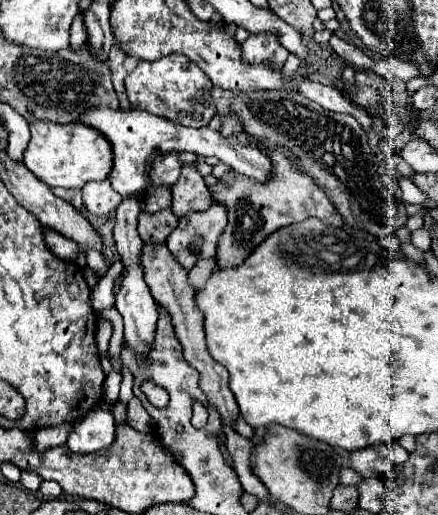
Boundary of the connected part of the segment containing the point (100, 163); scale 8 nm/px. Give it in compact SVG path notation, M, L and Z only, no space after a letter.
M37 120L31 124L31 140L23 154L23 164L49 188L83 188L87 182L101 182L109 176L113 150L109 142L85 124L49 124Z

